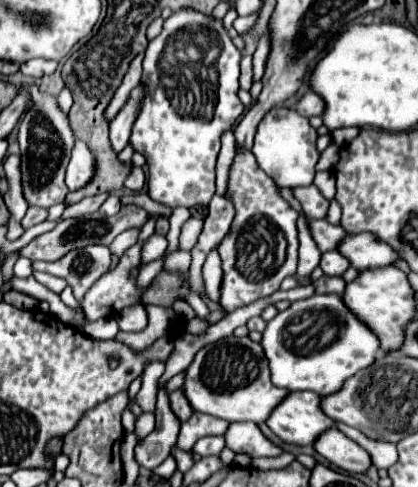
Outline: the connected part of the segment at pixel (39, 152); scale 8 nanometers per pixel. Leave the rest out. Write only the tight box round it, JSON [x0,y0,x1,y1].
[18,87,74,207]

